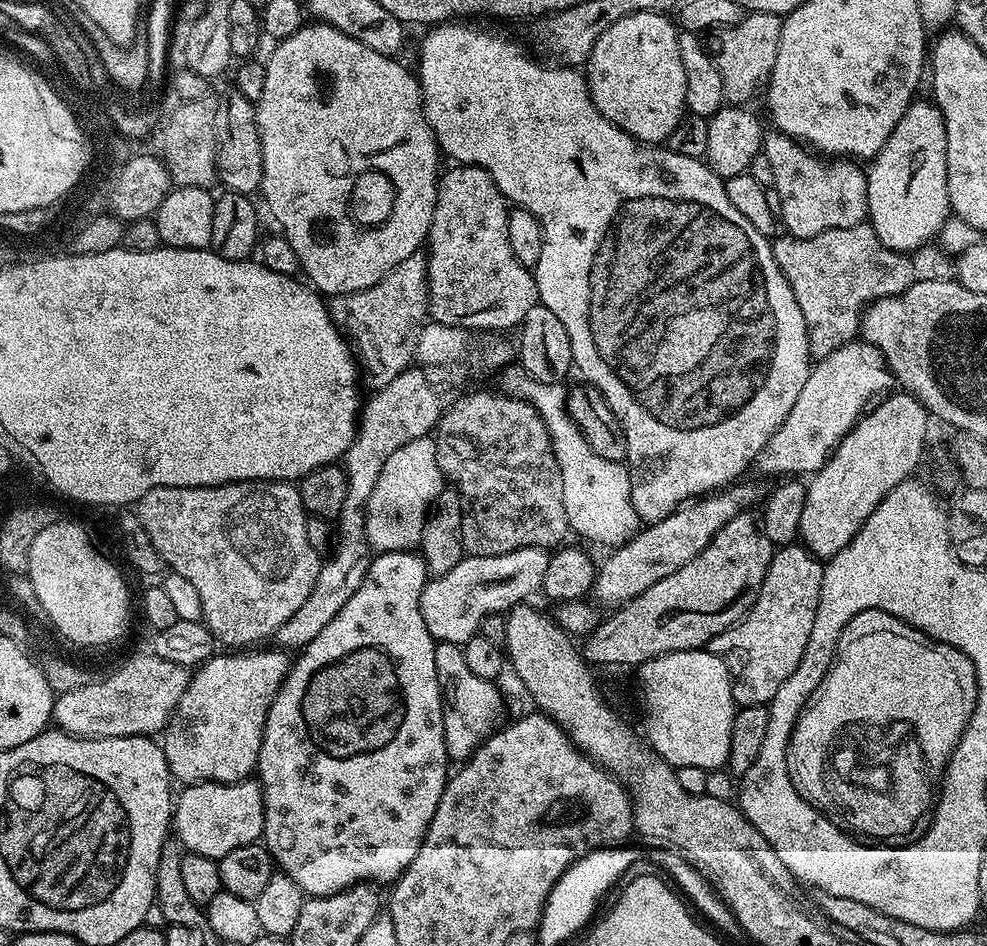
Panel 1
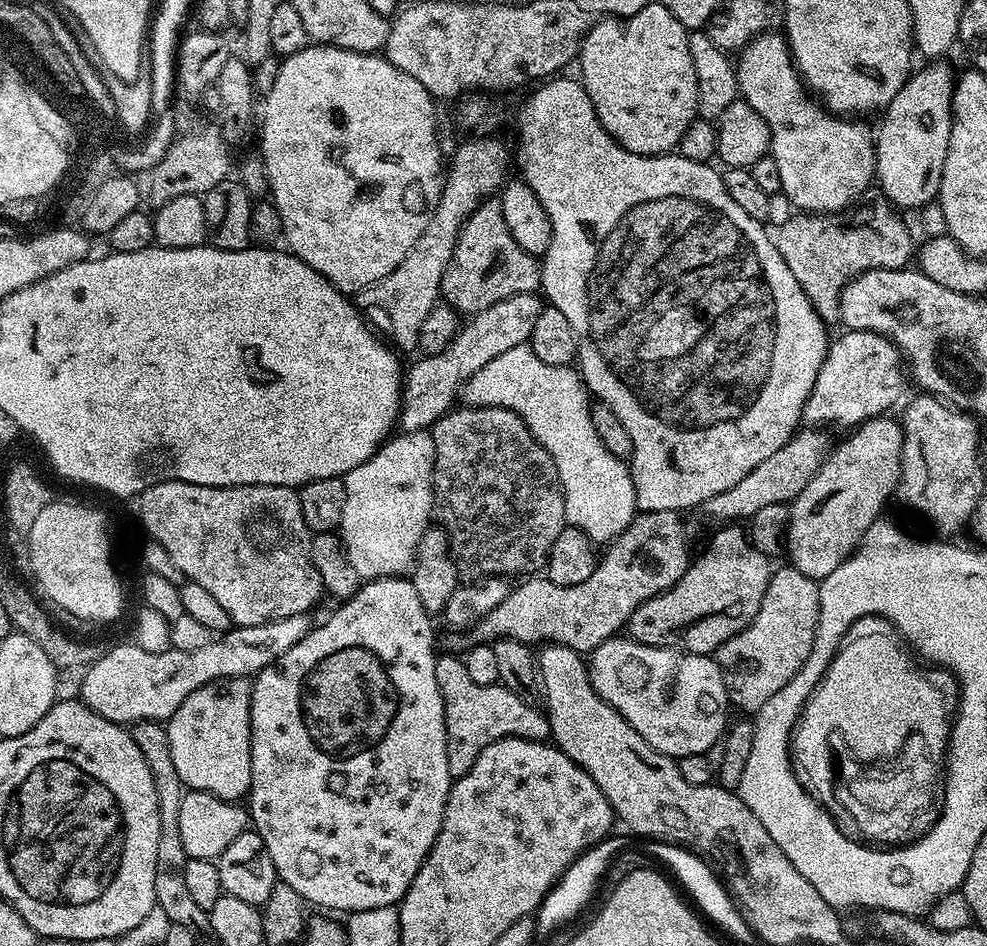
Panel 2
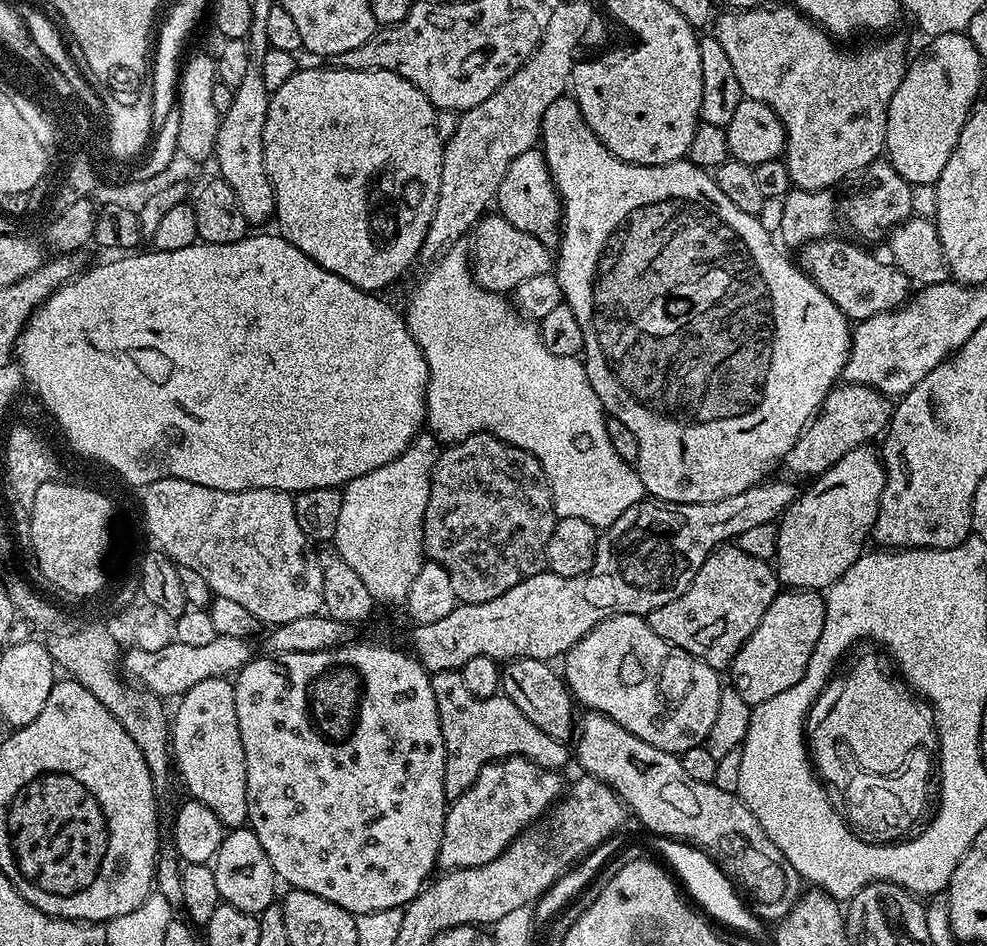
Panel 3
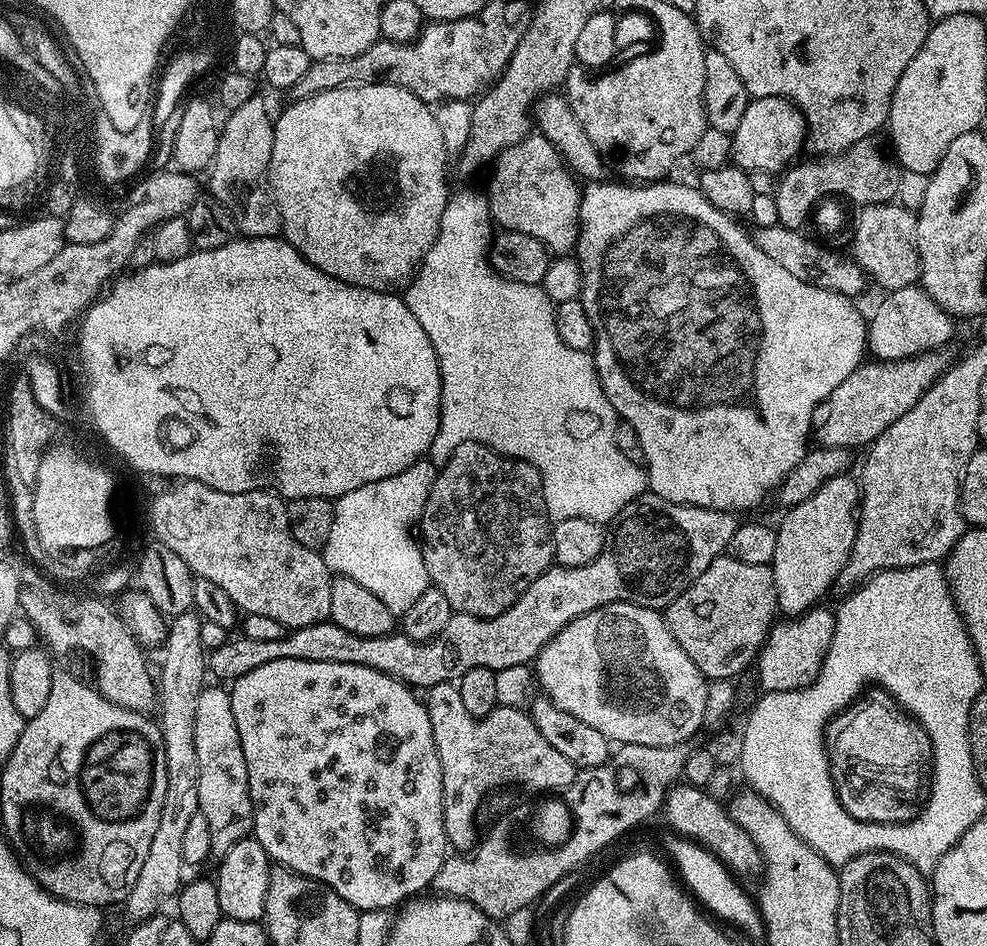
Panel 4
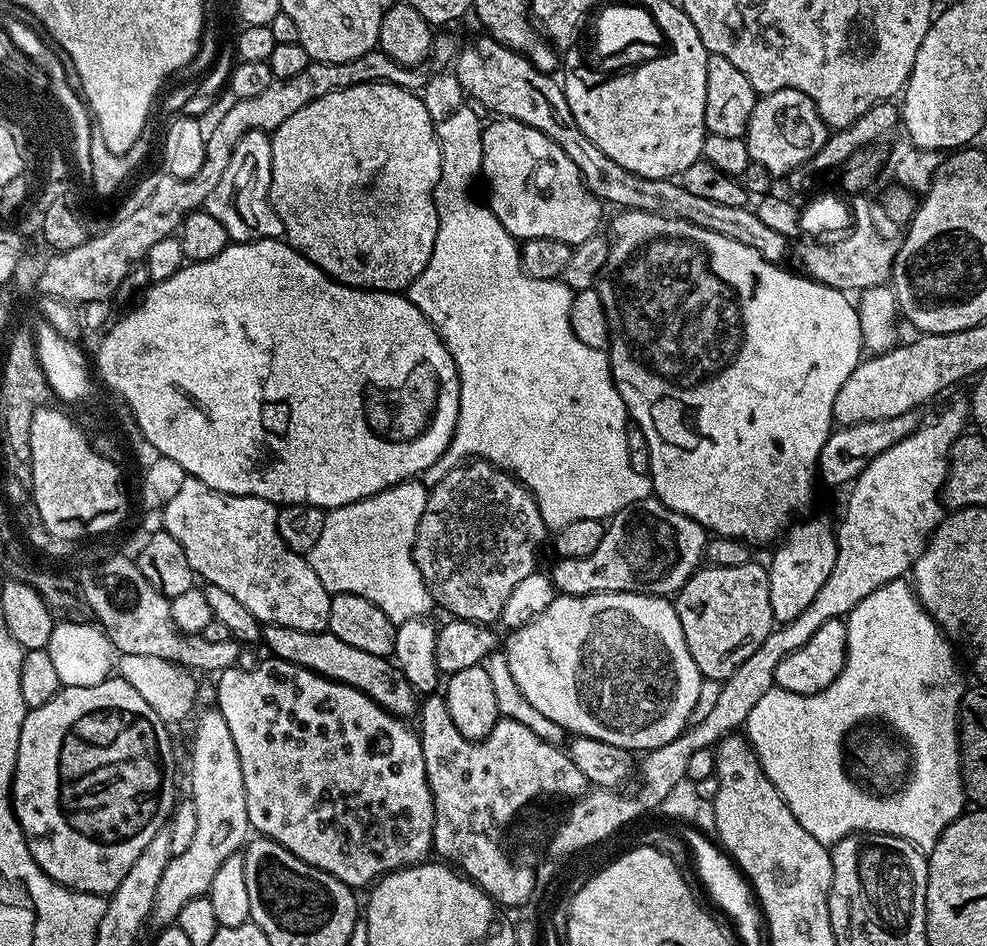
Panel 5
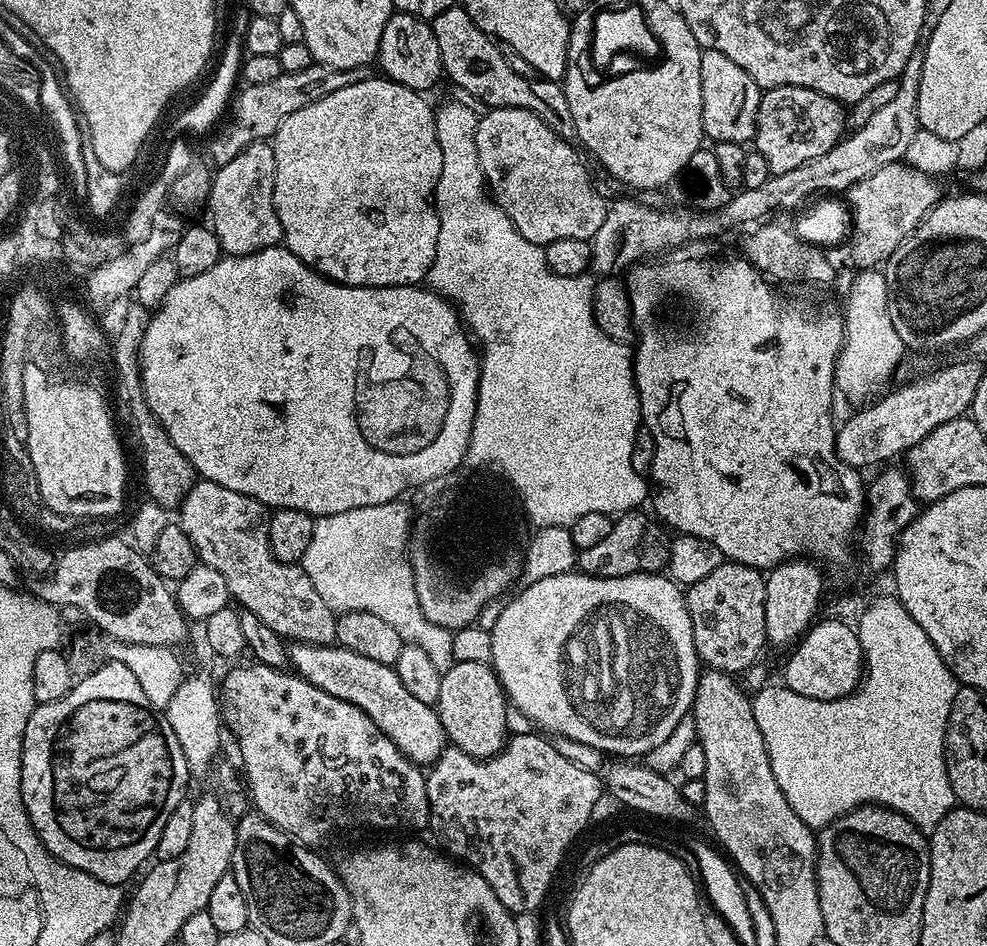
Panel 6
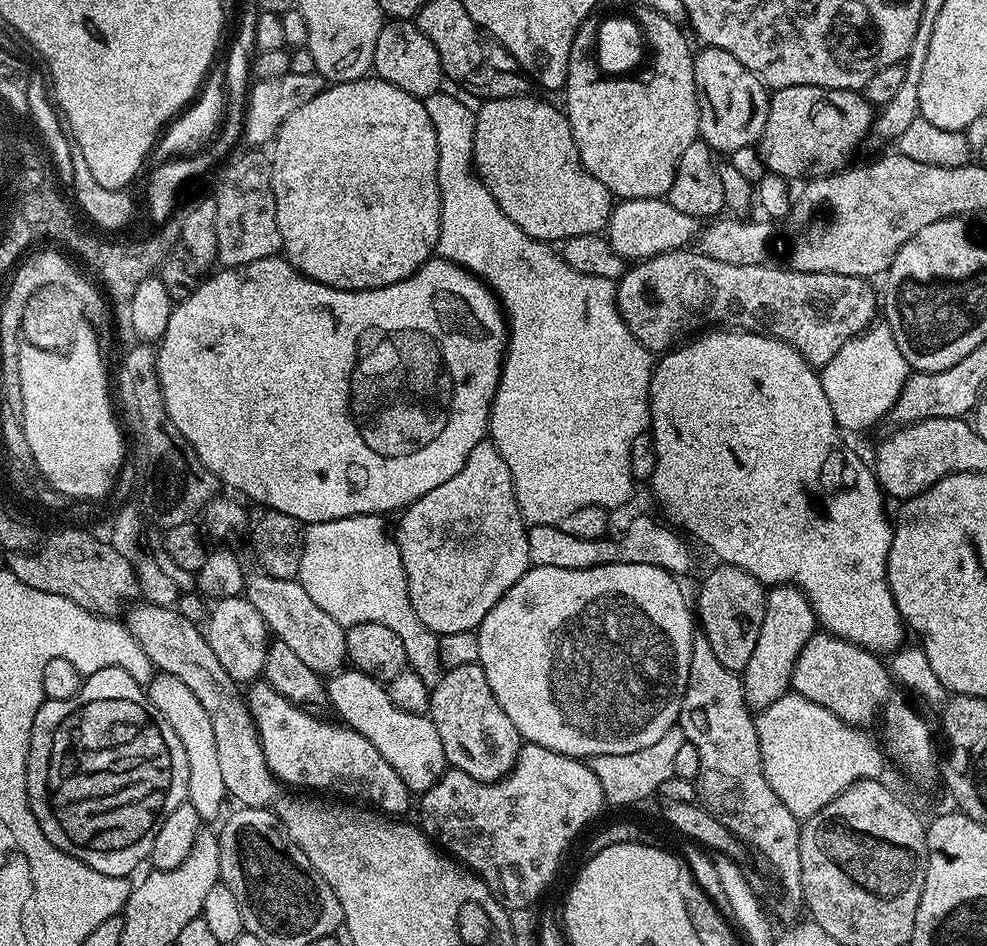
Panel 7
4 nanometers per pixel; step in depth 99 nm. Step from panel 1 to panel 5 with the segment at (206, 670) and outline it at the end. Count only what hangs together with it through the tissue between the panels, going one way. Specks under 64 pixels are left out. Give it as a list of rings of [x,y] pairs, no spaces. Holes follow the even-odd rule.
[[[212,706],[196,720],[196,734],[192,738],[192,796],[190,802],[198,814],[198,830],[194,830],[194,842],[190,842],[186,854],[172,857],[172,861],[162,870],[162,882],[158,882],[158,894],[154,894],[151,923],[156,926],[175,924],[182,906],[194,898],[203,896],[210,890],[210,882],[214,882],[214,874],[218,874],[222,862],[226,858],[237,855],[245,847],[250,836],[250,825],[246,814],[246,786],[242,782],[242,766],[238,762],[238,750],[234,750],[234,738],[230,734],[230,726],[226,726],[226,718],[222,718],[220,709]]]

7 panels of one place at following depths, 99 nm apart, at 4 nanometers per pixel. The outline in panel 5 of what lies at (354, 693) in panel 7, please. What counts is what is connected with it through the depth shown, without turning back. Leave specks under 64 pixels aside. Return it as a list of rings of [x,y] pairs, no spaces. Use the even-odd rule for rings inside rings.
[[[265,624],[262,628],[262,644],[269,648],[271,655],[277,660],[285,660],[291,664],[297,664],[303,668],[308,668],[312,672],[316,672],[320,676],[330,678],[339,684],[349,684],[358,690],[362,690],[374,702],[378,702],[378,706],[382,706],[394,716],[408,718],[408,715],[415,713],[418,708],[418,693],[410,686],[410,682],[406,682],[406,674],[402,674],[402,670],[395,662],[391,662],[387,656],[379,656],[378,654],[369,654],[367,650],[357,650],[356,647],[350,646],[346,642],[342,642],[342,638],[334,638],[332,632],[307,632],[306,630],[290,630],[286,626],[278,626],[277,624]]]

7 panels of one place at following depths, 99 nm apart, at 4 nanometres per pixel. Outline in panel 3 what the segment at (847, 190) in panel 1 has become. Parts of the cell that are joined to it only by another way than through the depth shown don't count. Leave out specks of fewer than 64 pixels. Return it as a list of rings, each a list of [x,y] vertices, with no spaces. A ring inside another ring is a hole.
[[[765,6],[745,12],[721,11],[714,20],[714,35],[730,57],[741,93],[747,99],[770,106],[784,124],[786,139],[782,161],[795,187],[811,192],[835,189],[870,166],[870,162],[881,159],[885,151],[884,135],[890,98],[894,90],[898,90],[898,82],[902,82],[906,67],[902,41],[884,40],[857,52],[843,52],[833,37],[795,6]]]

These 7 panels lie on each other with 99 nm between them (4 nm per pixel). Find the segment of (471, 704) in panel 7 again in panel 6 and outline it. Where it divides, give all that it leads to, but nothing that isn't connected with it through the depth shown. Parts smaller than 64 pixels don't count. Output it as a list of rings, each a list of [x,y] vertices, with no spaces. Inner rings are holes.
[[[456,661],[450,670],[442,673],[442,690],[434,707],[440,715],[447,743],[474,758],[488,760],[497,756],[510,739],[506,724],[510,705],[491,663]]]

